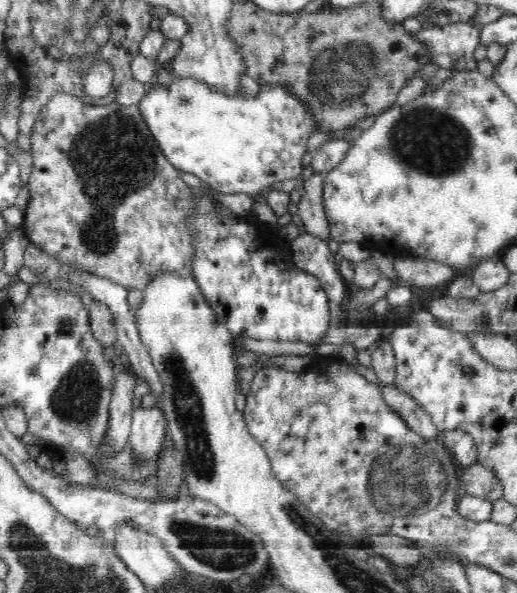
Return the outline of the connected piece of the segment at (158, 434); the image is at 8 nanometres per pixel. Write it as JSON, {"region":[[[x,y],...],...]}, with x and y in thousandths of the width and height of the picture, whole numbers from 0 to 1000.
{"region":[[[304,683],[290,688],[271,685],[257,693],[251,717],[250,750],[257,757],[257,771],[265,771],[269,781],[282,781],[311,761],[325,708]]]}

